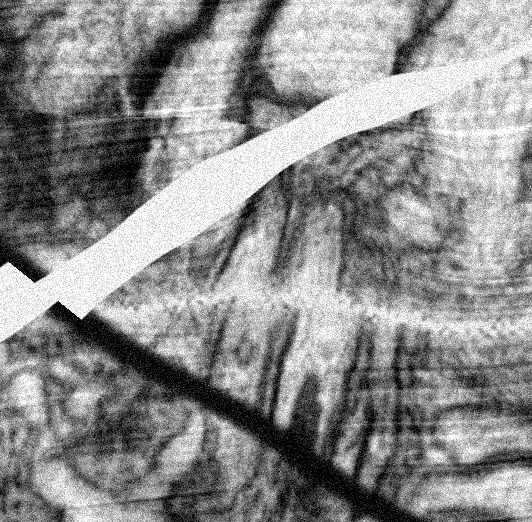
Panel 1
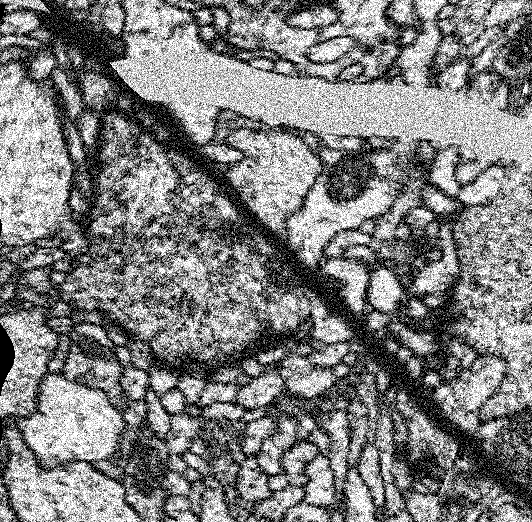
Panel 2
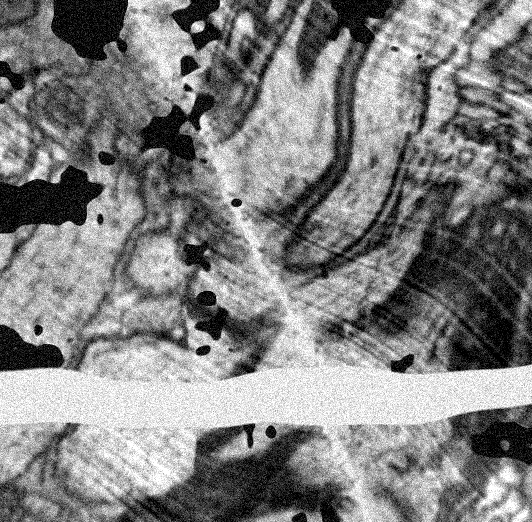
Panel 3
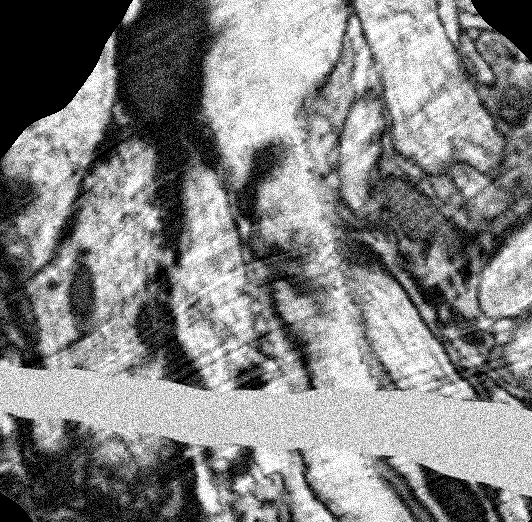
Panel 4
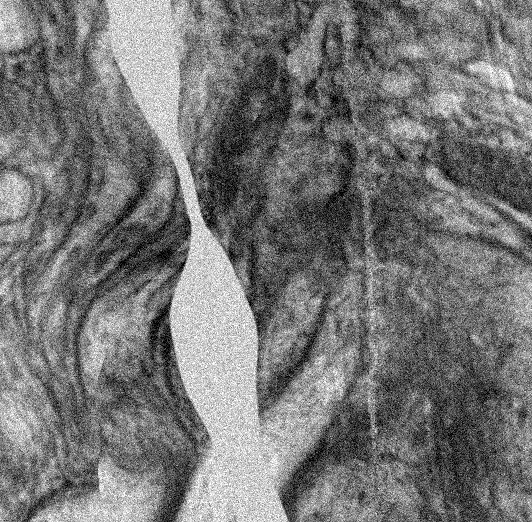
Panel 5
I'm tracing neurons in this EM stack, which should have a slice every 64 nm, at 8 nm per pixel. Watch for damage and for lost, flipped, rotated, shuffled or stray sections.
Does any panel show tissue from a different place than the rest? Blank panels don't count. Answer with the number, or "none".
2

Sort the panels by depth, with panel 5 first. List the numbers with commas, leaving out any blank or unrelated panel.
5, 1, 3, 4

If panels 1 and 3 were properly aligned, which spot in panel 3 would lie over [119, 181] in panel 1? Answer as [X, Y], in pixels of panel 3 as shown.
[413, 282]

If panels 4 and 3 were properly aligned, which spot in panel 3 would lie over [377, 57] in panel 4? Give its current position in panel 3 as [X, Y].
[113, 281]

